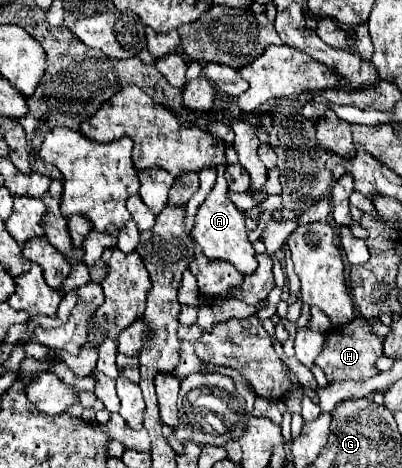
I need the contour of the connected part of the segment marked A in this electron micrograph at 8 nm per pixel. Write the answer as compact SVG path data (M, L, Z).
M225 162L217 167L217 178L212 192L196 212L196 224L194 224L194 240L198 244L198 250L208 256L208 260L224 260L230 262L232 266L238 268L242 274L254 274L258 268L256 260L256 250L252 248L248 240L248 232L244 226L244 216L242 212L230 202L228 198L228 186L226 186L225 170L228 164Z

